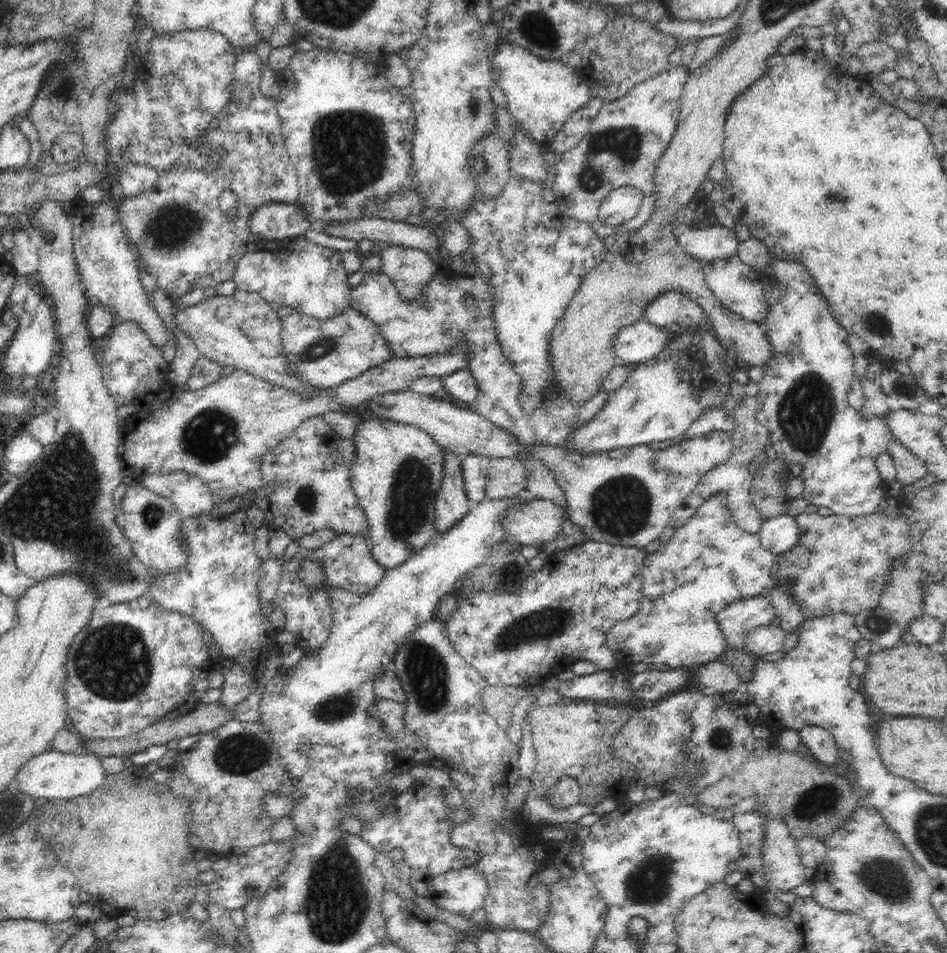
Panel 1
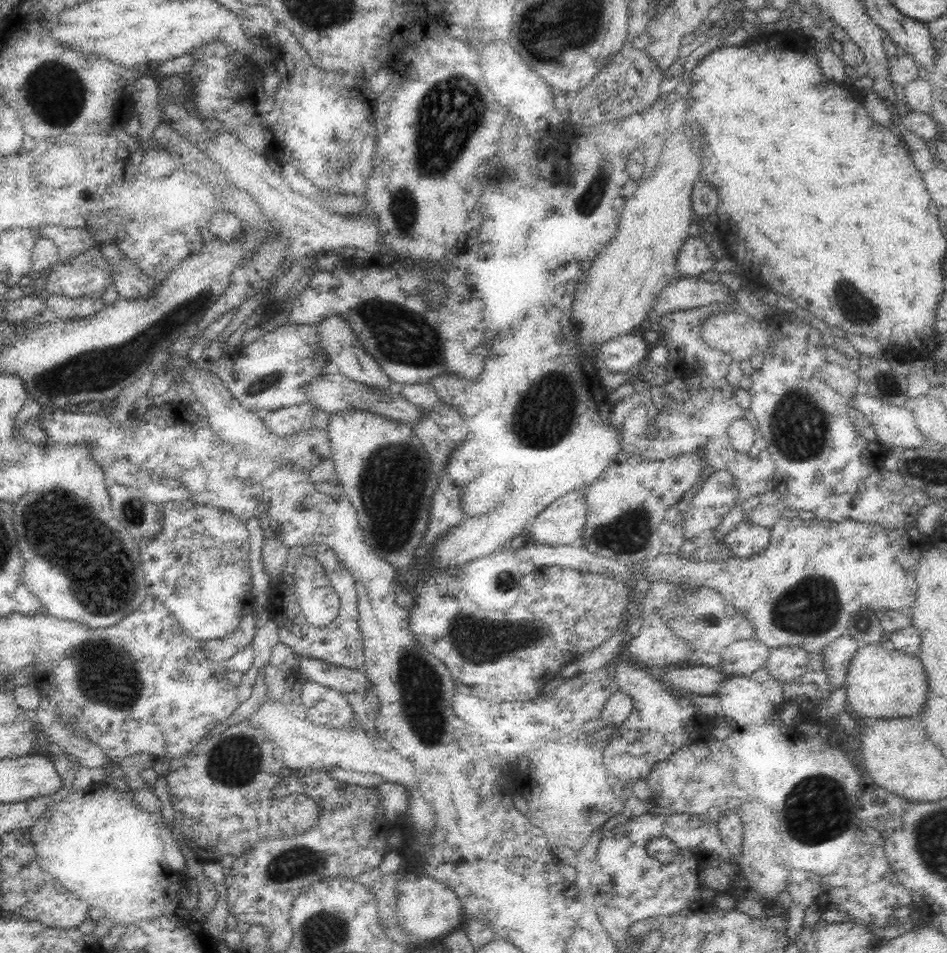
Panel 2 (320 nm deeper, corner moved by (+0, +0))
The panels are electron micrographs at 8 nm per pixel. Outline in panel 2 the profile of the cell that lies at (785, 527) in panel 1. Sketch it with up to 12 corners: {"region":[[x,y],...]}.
{"region":[[746,519],[721,538],[734,557],[766,550],[770,528]]}

